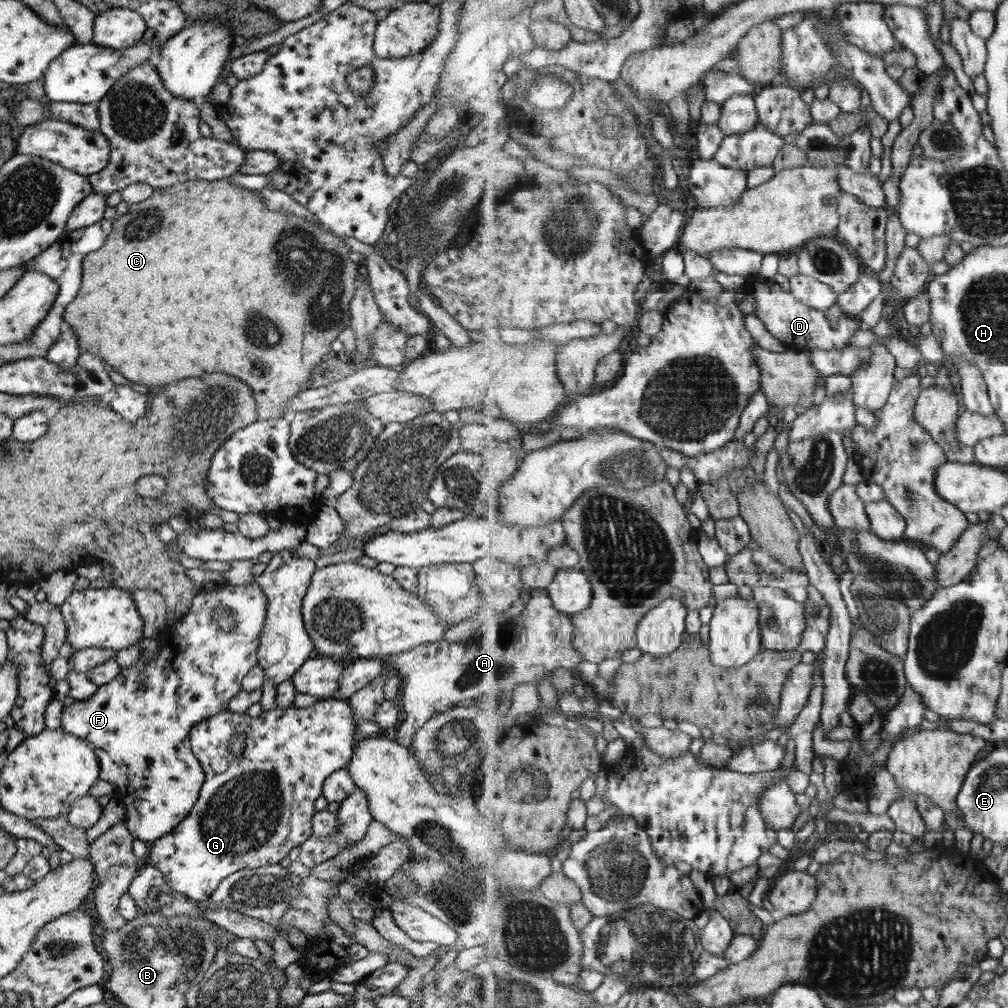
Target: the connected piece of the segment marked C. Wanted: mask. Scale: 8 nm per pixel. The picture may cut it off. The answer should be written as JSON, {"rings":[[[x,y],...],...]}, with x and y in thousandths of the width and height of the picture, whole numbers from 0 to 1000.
{"rings":[[[219,178],[217,180],[186,179],[172,185],[153,188],[148,196],[127,203],[125,211],[116,214],[111,219],[110,230],[104,240],[92,250],[82,255],[80,260],[80,282],[72,298],[64,304],[62,319],[67,322],[78,337],[78,348],[96,351],[104,363],[116,367],[122,375],[134,381],[148,384],[150,381],[161,383],[168,379],[176,379],[182,375],[193,375],[207,369],[221,369],[233,373],[249,386],[253,398],[254,415],[257,417],[276,416],[283,414],[279,405],[285,397],[291,395],[297,387],[304,386],[308,369],[327,347],[328,338],[334,335],[338,326],[345,322],[347,315],[346,300],[351,291],[352,275],[358,270],[357,262],[344,257],[347,248],[329,230],[324,231],[314,223],[292,215],[290,212],[263,207],[261,199],[246,188],[232,182]]]}

